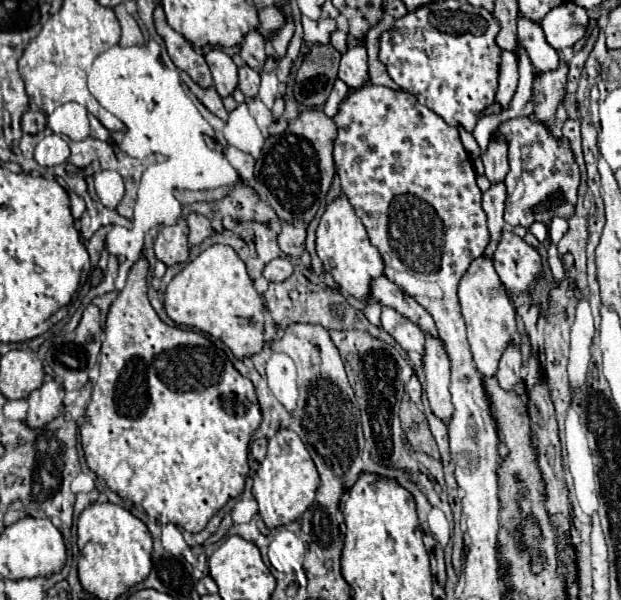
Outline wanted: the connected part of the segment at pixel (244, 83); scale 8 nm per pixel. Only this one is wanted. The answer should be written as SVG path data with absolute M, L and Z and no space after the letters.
M249 66L239 68L239 88L245 94L245 98L255 98L257 96L259 82L261 82L261 76L259 76L257 70L253 70Z

